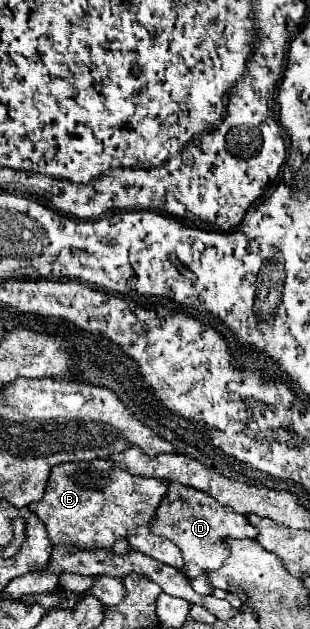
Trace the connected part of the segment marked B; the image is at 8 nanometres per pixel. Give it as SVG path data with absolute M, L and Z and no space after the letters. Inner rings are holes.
M111 459L61 463L51 469L43 499L39 503L31 503L29 509L45 523L49 539L55 545L113 547L117 539L125 539L131 547L155 557L157 561L181 569L183 555L179 547L165 537L153 535L149 529L167 489L167 481L135 477L121 467L115 467Z

